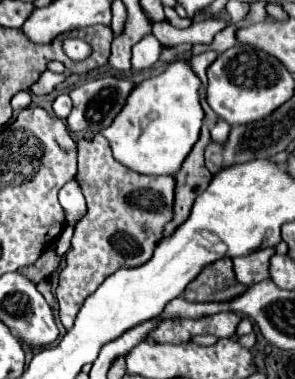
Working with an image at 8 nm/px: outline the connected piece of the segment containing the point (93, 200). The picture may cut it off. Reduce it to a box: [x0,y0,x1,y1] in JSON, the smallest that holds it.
[55,135,175,331]

